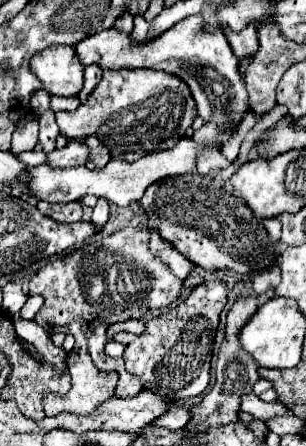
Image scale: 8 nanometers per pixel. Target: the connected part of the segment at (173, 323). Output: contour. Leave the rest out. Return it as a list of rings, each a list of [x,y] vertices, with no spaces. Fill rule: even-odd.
[[[210,280],[202,282],[192,292],[168,310],[152,320],[146,320],[144,332],[130,334],[118,332],[116,342],[124,344],[126,370],[144,382],[146,390],[166,396],[166,400],[192,400],[204,392],[210,382],[210,360],[214,348],[214,336],[218,330],[218,316],[226,306],[226,282]]]

